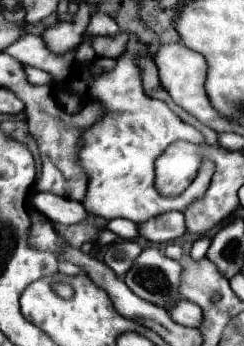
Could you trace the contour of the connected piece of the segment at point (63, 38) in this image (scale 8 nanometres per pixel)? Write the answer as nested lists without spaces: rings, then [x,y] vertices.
[[[56,20],[52,26],[48,26],[42,32],[42,40],[54,54],[62,56],[62,54],[78,48],[78,44],[82,42],[82,34],[84,34],[84,30],[80,30],[78,24]]]

